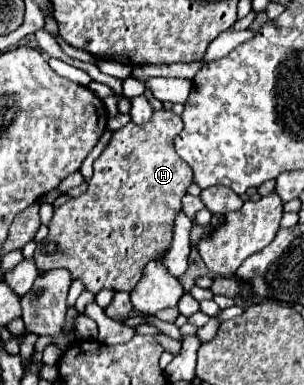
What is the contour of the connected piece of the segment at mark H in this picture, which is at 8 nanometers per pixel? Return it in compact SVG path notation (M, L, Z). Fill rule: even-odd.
M155 110L149 122L129 122L121 130L113 132L109 146L93 164L93 176L87 182L87 192L55 208L53 220L49 224L49 234L37 244L35 250L37 270L47 272L65 268L71 272L73 280L81 280L93 294L99 294L99 290L103 288L109 288L113 292L133 292L143 276L147 262L151 258L163 262L173 240L175 216L181 212L181 198L193 184L193 172L189 164L177 156L173 146L173 140L181 132L181 128L181 116L177 116L173 110Z

